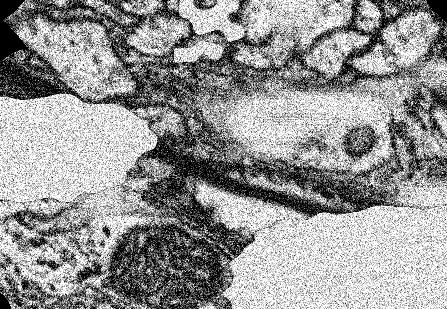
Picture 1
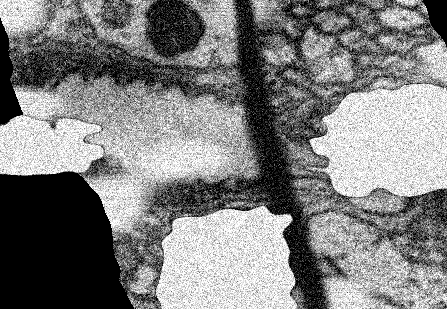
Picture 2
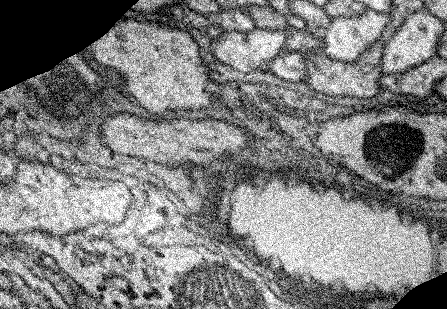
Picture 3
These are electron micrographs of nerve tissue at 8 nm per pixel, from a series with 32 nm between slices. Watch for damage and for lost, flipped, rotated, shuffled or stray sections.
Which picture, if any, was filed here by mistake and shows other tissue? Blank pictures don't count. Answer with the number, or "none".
none

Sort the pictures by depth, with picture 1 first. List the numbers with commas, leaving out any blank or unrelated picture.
1, 2, 3

